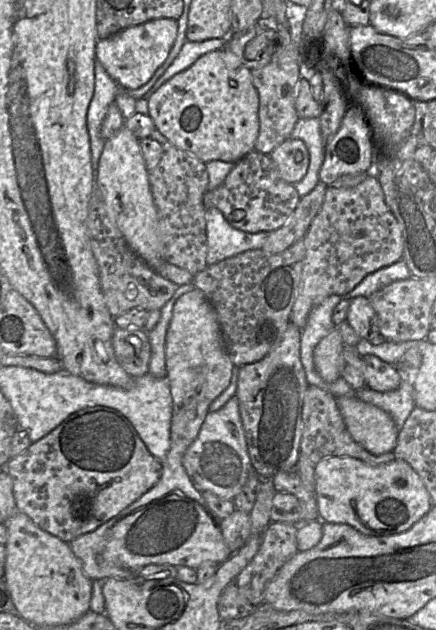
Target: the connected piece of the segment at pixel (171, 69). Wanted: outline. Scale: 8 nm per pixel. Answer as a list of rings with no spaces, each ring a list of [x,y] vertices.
[[[213,38],[198,42],[187,40],[178,56],[157,80],[155,85],[144,95],[143,99],[148,99],[166,81],[177,73],[189,68],[202,55],[223,48],[226,44],[226,39]]]

